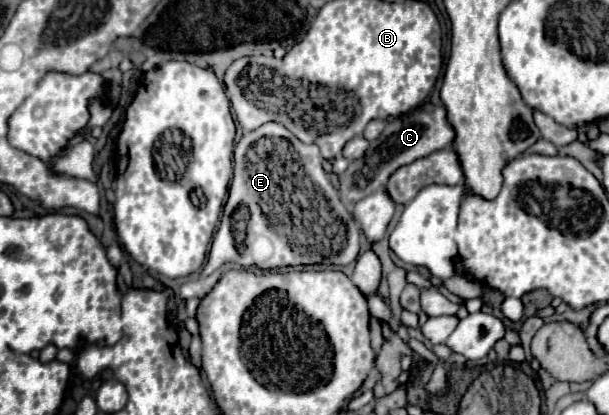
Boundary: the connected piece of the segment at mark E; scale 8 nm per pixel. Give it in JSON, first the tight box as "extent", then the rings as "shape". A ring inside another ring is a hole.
{"extent":[203,123,361,277],"shape":[[[265,123],[239,139],[239,143],[235,145],[233,169],[235,175],[229,185],[229,199],[223,207],[221,225],[215,233],[207,265],[203,269],[203,277],[211,275],[215,269],[227,263],[235,263],[243,269],[259,267],[263,271],[277,271],[281,267],[297,265],[349,265],[357,259],[361,239],[359,225],[357,221],[353,221],[353,215],[347,205],[341,203],[339,193],[323,171],[317,145],[301,143],[291,131],[287,131],[279,123]],[[291,213],[295,213],[295,237],[293,223],[289,219]]]}

